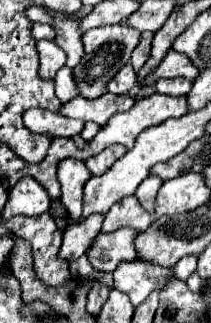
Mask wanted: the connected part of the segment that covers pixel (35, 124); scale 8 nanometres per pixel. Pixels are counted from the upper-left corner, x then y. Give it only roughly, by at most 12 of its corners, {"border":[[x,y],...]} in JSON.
{"border":[[43,108],[23,112],[35,134],[77,136],[83,120],[71,120]]}

